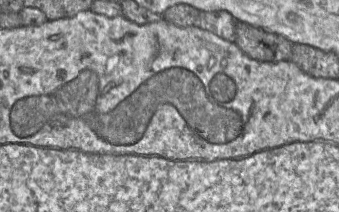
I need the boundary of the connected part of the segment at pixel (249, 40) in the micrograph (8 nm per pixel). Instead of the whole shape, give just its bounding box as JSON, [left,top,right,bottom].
[234,22,292,62]

